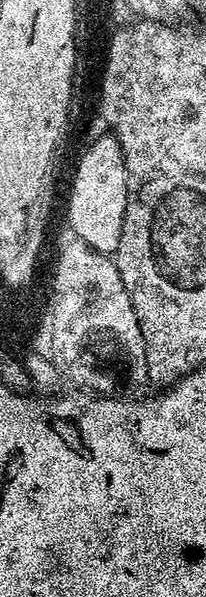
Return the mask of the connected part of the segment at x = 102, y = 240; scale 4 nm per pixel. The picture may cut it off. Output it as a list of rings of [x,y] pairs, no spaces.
[[[111,133],[96,137],[88,150],[86,165],[80,170],[80,180],[71,185],[68,195],[68,223],[72,226],[71,234],[81,239],[88,247],[95,251],[116,253],[120,251],[120,230],[124,228],[124,214],[128,200],[128,174],[124,164],[124,154],[120,142]]]

